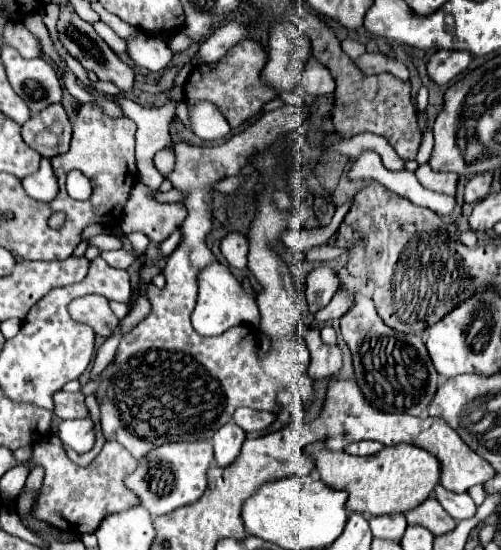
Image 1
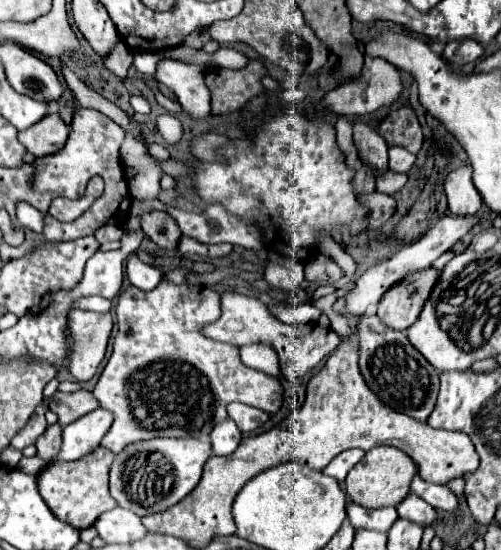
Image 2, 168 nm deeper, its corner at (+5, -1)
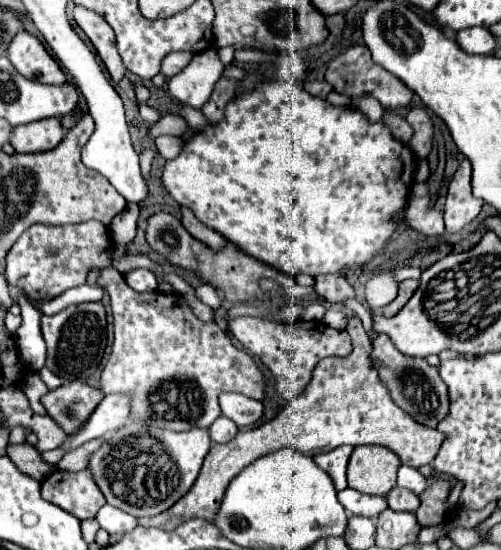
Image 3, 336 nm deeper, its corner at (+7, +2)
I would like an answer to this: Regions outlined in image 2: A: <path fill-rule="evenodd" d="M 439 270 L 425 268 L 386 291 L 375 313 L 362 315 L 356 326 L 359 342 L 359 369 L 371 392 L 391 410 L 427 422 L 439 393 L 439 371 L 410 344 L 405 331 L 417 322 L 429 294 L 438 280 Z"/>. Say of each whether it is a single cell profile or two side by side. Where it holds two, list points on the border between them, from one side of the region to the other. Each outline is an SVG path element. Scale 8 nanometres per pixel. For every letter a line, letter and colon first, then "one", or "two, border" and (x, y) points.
A: two, border (376, 313), (377, 317), (385, 325), (395, 330), (404, 331)

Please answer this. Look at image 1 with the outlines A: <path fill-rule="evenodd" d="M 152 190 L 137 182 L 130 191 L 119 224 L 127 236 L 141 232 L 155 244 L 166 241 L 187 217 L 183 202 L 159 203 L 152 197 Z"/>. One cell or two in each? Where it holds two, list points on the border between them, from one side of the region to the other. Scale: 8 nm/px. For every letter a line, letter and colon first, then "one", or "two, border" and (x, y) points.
A: one

